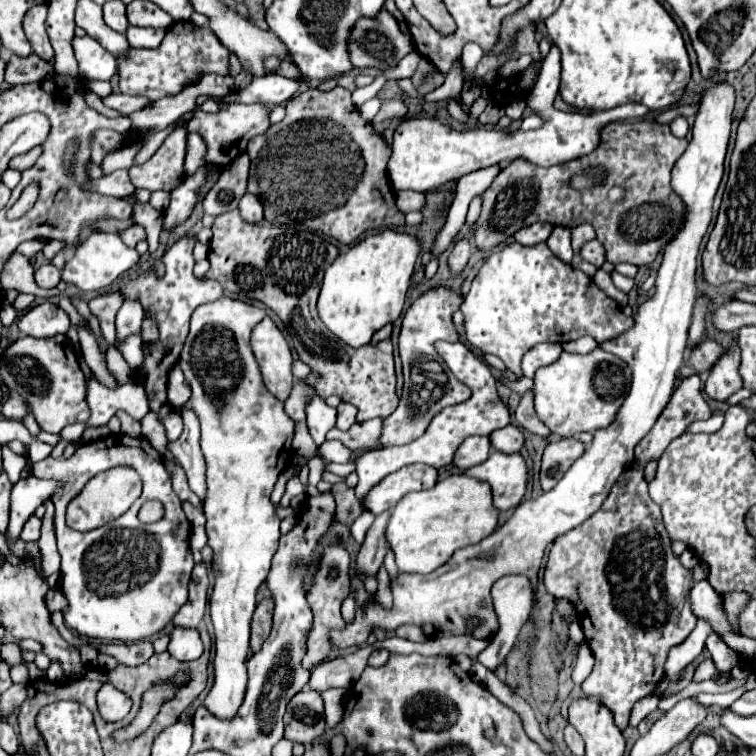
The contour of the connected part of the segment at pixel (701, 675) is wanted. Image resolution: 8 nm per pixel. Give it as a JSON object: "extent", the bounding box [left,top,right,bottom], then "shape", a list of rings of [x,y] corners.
{"extent":[695,660,719,682],"shape":[[[705,660],[697,670],[695,670],[695,682],[701,680],[713,680],[719,674],[719,670],[715,668],[715,664],[711,660]]]}

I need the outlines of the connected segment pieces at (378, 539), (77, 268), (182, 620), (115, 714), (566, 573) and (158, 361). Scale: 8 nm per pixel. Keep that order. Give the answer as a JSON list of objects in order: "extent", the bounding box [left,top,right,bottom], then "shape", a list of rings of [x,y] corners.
[{"extent":[357,510,391,574],"shape":[[[391,510],[379,514],[375,518],[375,522],[371,524],[371,528],[367,530],[367,536],[363,540],[363,546],[359,550],[357,556],[357,572],[367,572],[367,574],[375,574],[381,564],[383,558],[387,554],[387,538],[385,538],[385,530],[387,530],[387,522],[391,518]]]},{"extent":[63,232,139,292],"shape":[[[95,232],[95,234],[89,234],[75,248],[75,254],[65,262],[63,280],[69,284],[75,284],[83,292],[97,292],[111,286],[123,272],[131,270],[137,264],[137,260],[139,260],[137,250],[125,246],[117,234]]]},{"extent":[173,562,209,628],"shape":[[[197,562],[189,582],[189,600],[175,614],[173,624],[179,628],[197,628],[203,620],[207,608],[207,590],[209,590],[209,570],[203,562]]]},{"extent":[97,684,131,722],"shape":[[[103,684],[99,688],[97,704],[99,704],[101,716],[107,722],[119,722],[131,710],[131,698],[127,698],[127,694],[123,694],[121,690],[115,690],[115,686],[111,684]]]},{"extent":[545,376,711,728],"shape":[[[699,376],[681,378],[679,386],[675,388],[669,404],[661,412],[659,420],[655,422],[653,430],[635,447],[635,459],[638,465],[629,466],[615,486],[611,494],[603,502],[603,506],[587,518],[583,524],[559,536],[549,552],[549,560],[545,566],[545,586],[557,598],[569,598],[577,610],[579,618],[587,618],[593,626],[593,634],[587,636],[587,644],[595,656],[595,668],[587,676],[583,684],[583,692],[587,696],[597,696],[615,716],[615,724],[619,728],[627,728],[629,712],[637,700],[647,694],[653,694],[657,684],[663,680],[663,664],[671,646],[681,644],[691,630],[695,628],[697,616],[691,610],[691,588],[693,578],[691,572],[685,570],[679,562],[679,556],[673,554],[671,538],[663,526],[661,510],[651,500],[647,492],[647,482],[643,478],[643,466],[649,458],[659,458],[671,440],[681,436],[685,428],[693,420],[705,420],[711,416],[711,408],[701,396]]]},{"extent":[119,236,223,442],"shape":[[[183,236],[163,254],[163,258],[161,258],[165,264],[163,276],[157,276],[157,266],[151,266],[149,270],[137,274],[133,280],[129,280],[125,286],[119,288],[123,300],[125,298],[139,298],[139,302],[143,302],[143,310],[145,310],[147,318],[151,318],[159,328],[159,338],[155,342],[143,344],[143,348],[141,348],[143,350],[143,364],[137,370],[133,370],[131,380],[139,382],[145,388],[147,398],[149,398],[149,408],[151,408],[151,412],[157,414],[159,422],[165,426],[165,434],[167,434],[169,442],[177,440],[183,432],[183,418],[179,418],[179,412],[175,412],[175,408],[171,408],[171,402],[167,398],[169,372],[177,364],[183,342],[189,334],[189,318],[191,318],[193,310],[199,304],[213,302],[223,296],[223,288],[219,286],[219,282],[195,278],[195,274],[193,274],[193,264],[195,264],[193,246],[195,246],[193,238]]]}]

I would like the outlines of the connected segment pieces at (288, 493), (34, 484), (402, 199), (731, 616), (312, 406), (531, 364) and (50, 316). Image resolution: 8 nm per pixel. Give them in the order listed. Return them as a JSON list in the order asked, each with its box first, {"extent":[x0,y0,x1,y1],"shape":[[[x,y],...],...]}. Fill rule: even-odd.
[{"extent":[283,474,305,504],"shape":[[[295,474],[289,482],[287,482],[287,488],[285,488],[285,494],[283,494],[283,504],[289,504],[289,500],[293,498],[293,496],[297,496],[297,494],[303,494],[305,492],[305,488],[301,486],[301,482],[299,482],[299,476]]]},{"extent":[9,478,59,538],"shape":[[[23,478],[13,486],[11,492],[11,518],[9,518],[9,536],[17,538],[25,520],[35,512],[37,518],[43,518],[45,500],[51,500],[51,494],[59,488],[55,480],[43,478]],[[39,506],[39,508],[37,508]]]},{"extent":[397,190,427,214],"shape":[[[411,190],[397,192],[397,208],[399,208],[403,214],[415,212],[415,210],[423,210],[425,204],[427,204],[427,198],[425,198],[425,194],[421,194],[421,192],[411,192]]]},{"extent":[723,592,751,634],"shape":[[[735,592],[735,594],[725,594],[723,596],[723,608],[725,608],[725,616],[733,628],[735,634],[739,634],[739,614],[743,612],[743,606],[751,602],[749,594],[743,592]]]},{"extent":[307,396,337,446],"shape":[[[313,396],[307,404],[307,424],[315,444],[321,446],[325,442],[325,434],[331,428],[335,428],[335,422],[337,422],[337,410],[327,406],[323,398]]]},{"extent":[521,344,563,378],"shape":[[[539,344],[539,346],[533,346],[533,348],[523,356],[523,362],[521,362],[523,376],[533,378],[533,374],[535,374],[537,368],[553,364],[553,362],[559,358],[561,352],[563,352],[561,344]]]},{"extent":[19,302,71,338],"shape":[[[43,302],[25,312],[19,320],[19,330],[25,336],[47,338],[55,334],[65,334],[71,328],[71,320],[65,310],[53,302]]]}]

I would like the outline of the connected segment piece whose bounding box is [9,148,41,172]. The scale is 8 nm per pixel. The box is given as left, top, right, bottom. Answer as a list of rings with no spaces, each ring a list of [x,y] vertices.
[[[33,148],[33,150],[25,152],[25,154],[19,154],[19,156],[11,158],[11,162],[9,162],[9,168],[23,172],[23,170],[27,170],[27,168],[31,168],[31,166],[35,164],[35,160],[39,158],[39,154],[41,154],[41,148]]]

